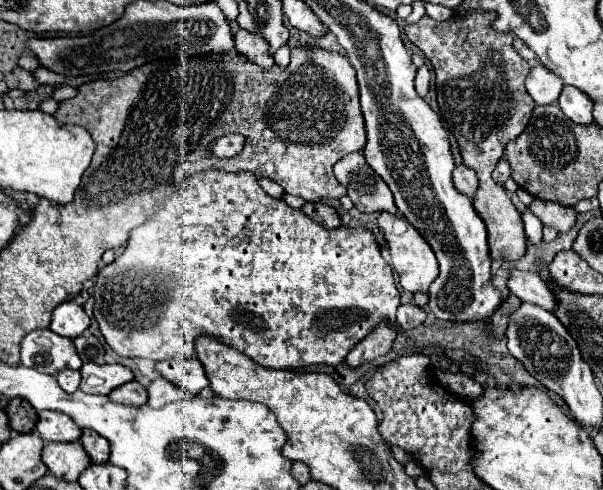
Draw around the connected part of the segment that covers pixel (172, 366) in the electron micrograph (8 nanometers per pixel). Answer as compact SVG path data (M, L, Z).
M198 358L188 360L164 360L156 364L158 372L170 382L186 388L190 394L198 394L204 386L208 386L208 378L204 366Z

